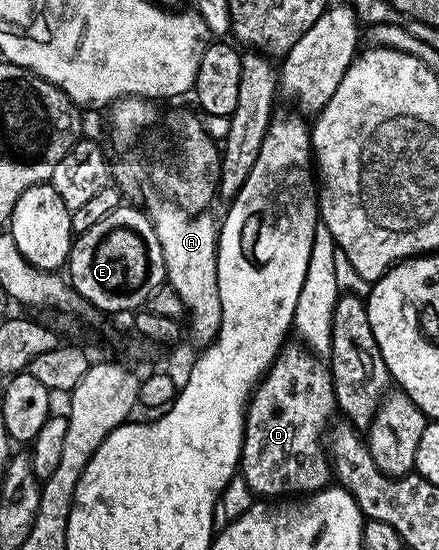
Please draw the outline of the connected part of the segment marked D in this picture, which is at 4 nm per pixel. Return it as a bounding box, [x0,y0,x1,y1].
[239,343,337,498]

